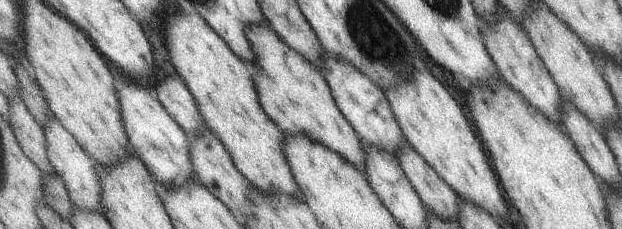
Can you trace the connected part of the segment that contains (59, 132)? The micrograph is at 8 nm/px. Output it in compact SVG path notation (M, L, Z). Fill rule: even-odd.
M49 115L42 128L48 161L51 162L53 171L62 179L72 203L82 210L102 213L100 209L100 185L96 174L97 164L94 159L53 115Z

